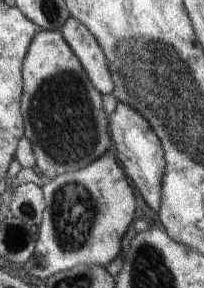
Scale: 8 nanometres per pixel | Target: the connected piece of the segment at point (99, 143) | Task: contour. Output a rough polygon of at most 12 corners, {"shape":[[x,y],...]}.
{"shape":[[60,31],[22,62],[20,111],[40,175],[109,152],[102,94]]}

